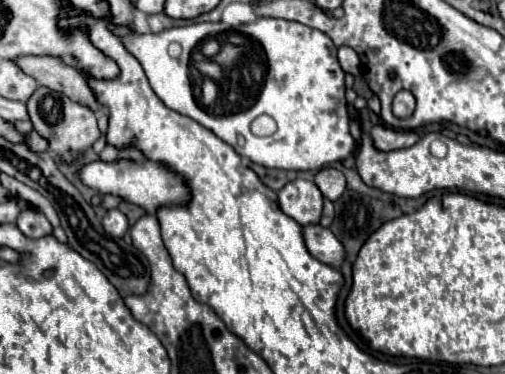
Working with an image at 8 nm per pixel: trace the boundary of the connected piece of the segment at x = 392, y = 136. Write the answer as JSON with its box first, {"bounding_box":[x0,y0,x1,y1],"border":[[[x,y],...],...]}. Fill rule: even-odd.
{"bounding_box":[371,125,419,151],"border":[[[375,125],[371,129],[371,137],[375,141],[375,147],[381,151],[411,147],[419,141],[419,135],[415,131],[399,131],[399,129],[393,129],[387,125]]]}

